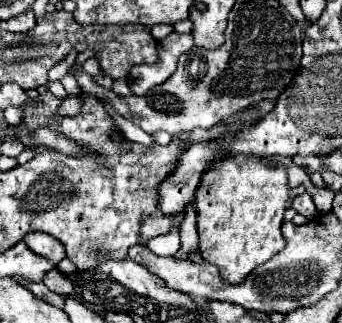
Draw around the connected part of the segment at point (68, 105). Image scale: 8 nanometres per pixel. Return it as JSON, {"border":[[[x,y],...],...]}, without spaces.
{"border":[[[66,97],[60,105],[62,115],[76,115],[80,111],[80,99],[78,97]]]}

